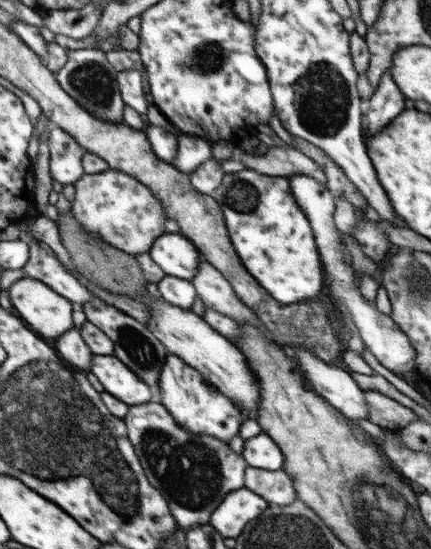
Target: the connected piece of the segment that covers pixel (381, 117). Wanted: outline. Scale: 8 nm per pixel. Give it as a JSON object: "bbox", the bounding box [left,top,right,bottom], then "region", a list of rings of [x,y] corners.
{"bbox":[363,70,407,139],"region":[[[386,70],[381,77],[379,86],[365,105],[364,115],[368,117],[370,124],[368,125],[369,130],[366,130],[363,138],[372,139],[372,135],[378,135],[378,132],[381,132],[392,119],[398,117],[405,110],[406,99],[407,97],[392,81],[390,70]]]}

